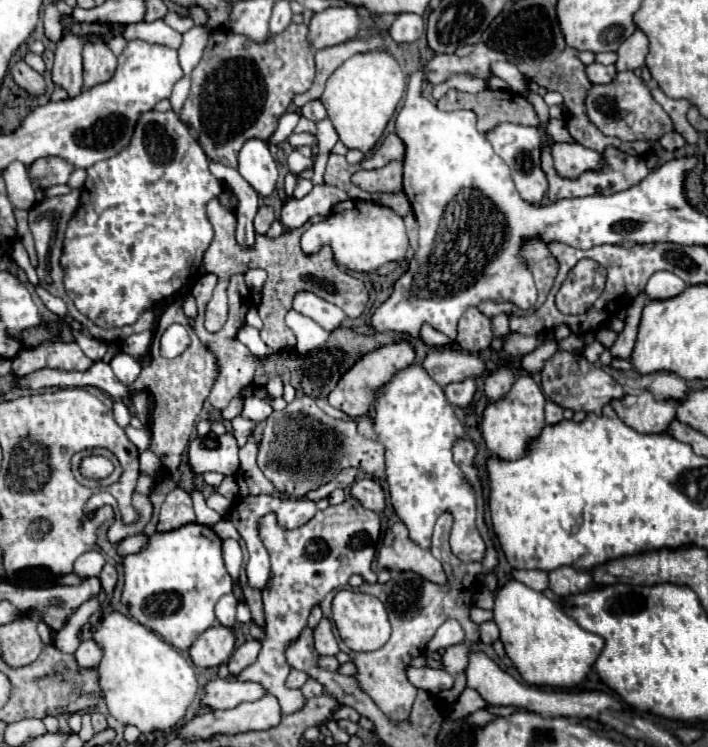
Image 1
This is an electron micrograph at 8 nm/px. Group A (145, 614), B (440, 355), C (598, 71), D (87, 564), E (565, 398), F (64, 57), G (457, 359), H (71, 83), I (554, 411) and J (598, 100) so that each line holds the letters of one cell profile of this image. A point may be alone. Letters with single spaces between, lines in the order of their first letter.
A
B G
C
D
E
F H
I
J

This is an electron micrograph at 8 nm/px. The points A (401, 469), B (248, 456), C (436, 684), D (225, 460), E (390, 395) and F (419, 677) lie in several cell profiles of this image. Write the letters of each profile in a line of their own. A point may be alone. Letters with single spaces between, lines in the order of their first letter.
A E
B
C F
D

